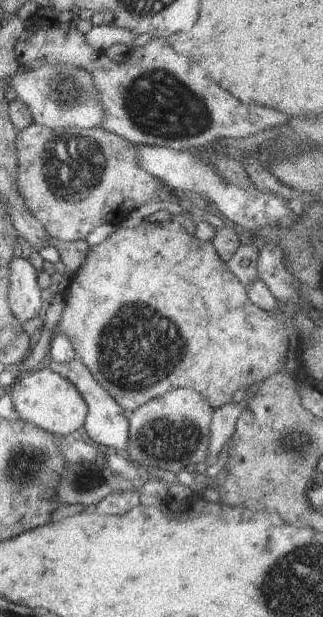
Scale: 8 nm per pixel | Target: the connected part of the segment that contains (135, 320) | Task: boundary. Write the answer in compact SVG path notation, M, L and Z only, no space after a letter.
M146 221L142 225L138 225L136 229L132 227L120 227L116 232L107 237L101 244L90 246L84 265L76 271L71 282L63 290L62 295L65 300L65 306L62 316L55 328L55 331L62 333L68 337L68 341L72 344L76 357L80 363L84 363L84 367L92 373L92 377L96 379L98 385L129 414L133 410L138 409L144 403L148 403L154 397L162 397L164 393L178 389L178 387L190 387L196 389L196 393L200 393L206 400L206 403L216 411L222 405L230 403L232 396L236 391L250 389L250 385L254 383L262 383L264 379L268 379L270 375L276 373L288 372L294 375L296 367L290 363L288 353L292 349L300 351L300 337L296 327L294 327L294 319L292 314L295 313L295 305L292 311L288 311L289 306L279 303L280 311L276 315L276 311L268 313L258 309L254 303L250 301L246 295L245 287L236 279L236 276L228 269L227 264L220 261L218 252L212 242L202 243L198 241L194 235L188 235L188 231L184 231L182 225L168 221L168 223L154 223L154 221Z

